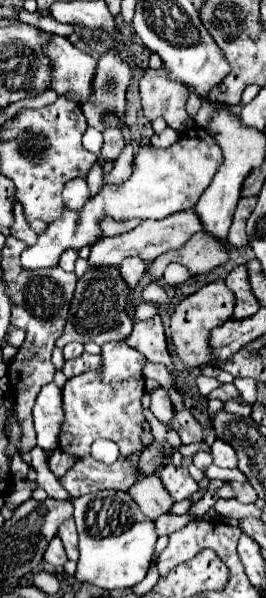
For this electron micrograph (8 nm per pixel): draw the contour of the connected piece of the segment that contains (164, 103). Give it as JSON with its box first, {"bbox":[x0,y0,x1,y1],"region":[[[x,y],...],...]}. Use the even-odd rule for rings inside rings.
{"bbox":[139,68,193,134],"region":[[[147,68],[143,72],[143,76],[139,80],[139,94],[141,94],[141,106],[143,106],[143,112],[145,112],[145,118],[149,122],[153,122],[155,118],[163,118],[169,128],[173,128],[181,134],[193,126],[193,118],[185,112],[189,90],[181,84],[173,84],[171,80],[167,80],[163,68],[159,68],[159,70]]]}

